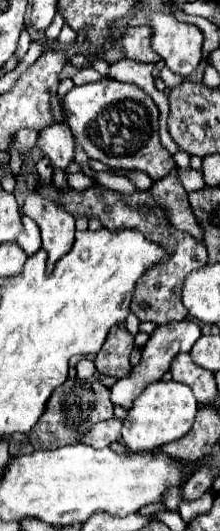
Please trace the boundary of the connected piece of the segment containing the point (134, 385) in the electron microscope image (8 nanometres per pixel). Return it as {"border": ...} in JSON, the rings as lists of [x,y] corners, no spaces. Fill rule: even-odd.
{"border":[[[173,321],[173,323],[167,323],[167,325],[157,325],[157,329],[151,333],[151,339],[147,341],[147,345],[143,349],[141,363],[135,365],[127,377],[119,379],[111,387],[111,401],[113,401],[113,405],[121,405],[125,409],[131,409],[133,401],[137,399],[137,395],[147,385],[159,381],[163,377],[163,373],[169,371],[169,365],[171,365],[171,361],[173,361],[173,357],[177,353],[189,353],[199,337],[201,337],[201,331],[199,331],[197,323],[193,323],[193,321]]]}

